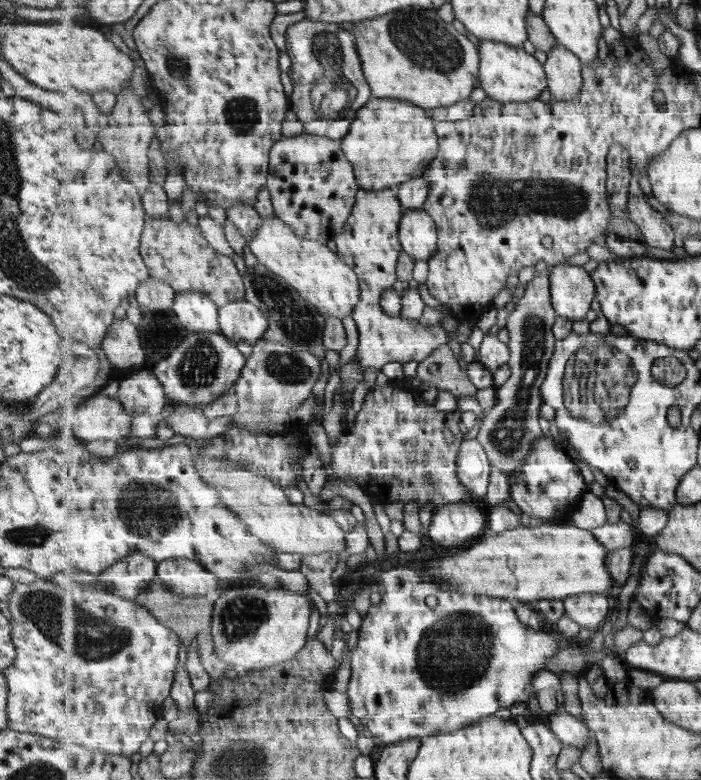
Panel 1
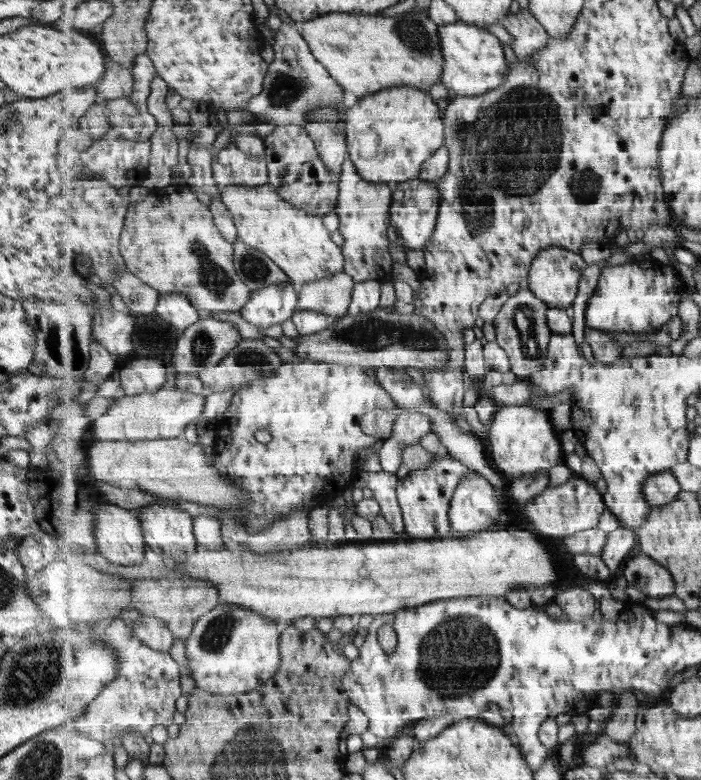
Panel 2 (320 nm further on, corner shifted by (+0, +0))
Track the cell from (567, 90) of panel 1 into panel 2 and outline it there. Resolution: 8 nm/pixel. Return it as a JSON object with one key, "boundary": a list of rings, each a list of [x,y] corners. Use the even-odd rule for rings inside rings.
{"boundary":[[[530,9],[519,10],[515,14],[509,11],[501,22],[501,25],[514,36],[512,50],[527,63],[530,56],[546,47],[551,38]]]}

